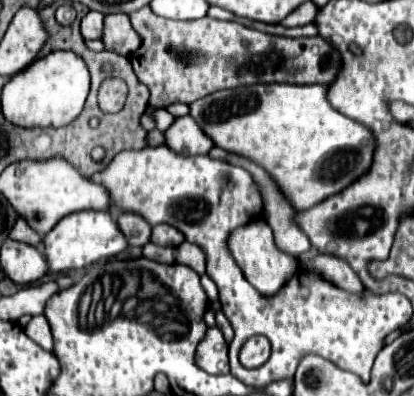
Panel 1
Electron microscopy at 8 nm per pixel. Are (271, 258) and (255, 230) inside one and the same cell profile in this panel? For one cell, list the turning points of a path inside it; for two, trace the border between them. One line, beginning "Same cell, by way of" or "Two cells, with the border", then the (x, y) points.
Same cell, by way of (272, 257), (262, 254)

